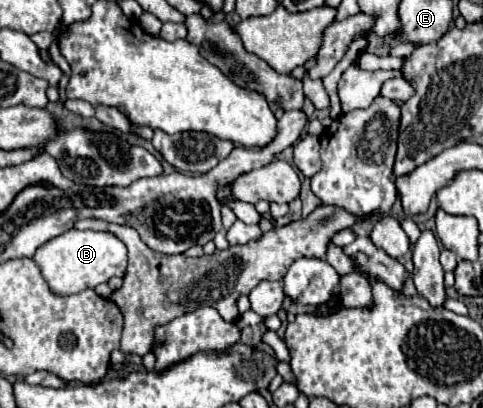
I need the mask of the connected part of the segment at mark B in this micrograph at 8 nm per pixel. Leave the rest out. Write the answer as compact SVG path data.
M70 229L38 247L34 255L34 261L40 265L50 289L54 289L54 293L58 295L80 293L84 289L94 289L96 285L106 283L112 277L122 277L122 273L126 273L126 259L126 245L114 233L92 229Z

